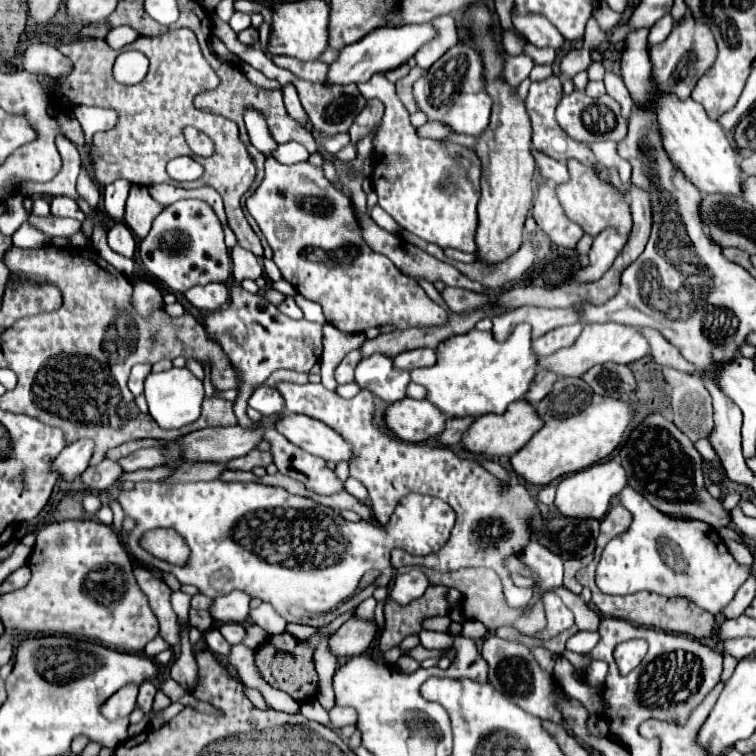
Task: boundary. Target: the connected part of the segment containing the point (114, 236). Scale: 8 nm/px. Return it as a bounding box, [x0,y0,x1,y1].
[108,222,136,258]

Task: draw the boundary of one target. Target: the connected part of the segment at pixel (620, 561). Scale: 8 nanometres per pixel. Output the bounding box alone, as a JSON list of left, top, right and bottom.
[596,486,750,616]

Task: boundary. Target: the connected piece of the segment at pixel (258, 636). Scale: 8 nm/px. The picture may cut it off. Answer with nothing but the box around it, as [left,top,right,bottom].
[242,624,268,646]

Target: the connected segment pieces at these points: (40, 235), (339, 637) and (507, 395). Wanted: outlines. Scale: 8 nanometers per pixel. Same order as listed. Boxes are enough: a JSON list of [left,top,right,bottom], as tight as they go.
[[12,222,48,248],[328,616,376,658],[410,324,536,418]]

